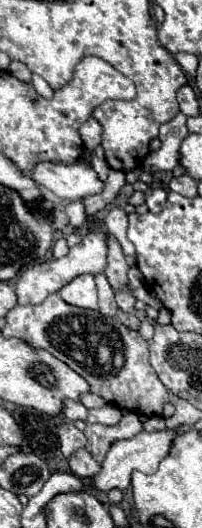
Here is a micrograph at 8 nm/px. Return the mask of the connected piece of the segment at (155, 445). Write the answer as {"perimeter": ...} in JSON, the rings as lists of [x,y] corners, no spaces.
{"perimeter":[[[161,430],[161,432],[151,432],[151,434],[149,432],[141,432],[141,434],[137,434],[137,436],[129,438],[129,440],[115,442],[109,448],[109,452],[107,452],[101,470],[95,476],[91,476],[91,486],[95,490],[99,490],[99,492],[109,492],[113,488],[127,490],[129,484],[131,484],[131,472],[133,470],[139,470],[143,474],[155,472],[155,468],[159,466],[159,460],[163,460],[167,456],[175,436],[177,434],[173,430]]]}

